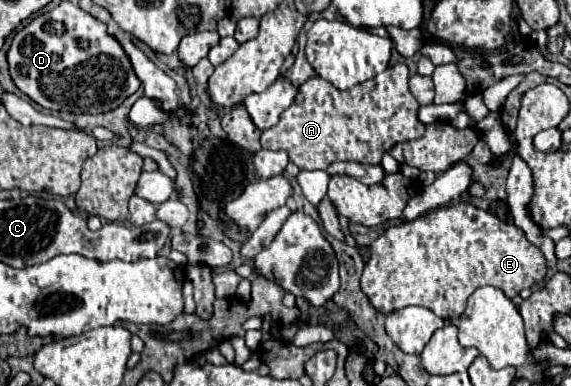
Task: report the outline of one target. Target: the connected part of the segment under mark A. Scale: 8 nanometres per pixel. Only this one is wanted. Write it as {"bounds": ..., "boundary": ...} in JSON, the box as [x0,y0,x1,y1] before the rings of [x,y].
{"bounds":[260,64,426,170],"boundary":[[[396,64],[386,68],[386,72],[358,84],[350,90],[338,90],[330,82],[322,80],[320,76],[312,76],[306,80],[290,104],[288,110],[282,112],[280,122],[262,132],[260,144],[266,150],[286,150],[290,162],[294,162],[300,170],[326,170],[332,162],[338,160],[352,160],[360,164],[380,164],[384,152],[388,152],[394,144],[404,140],[416,140],[422,136],[426,126],[418,120],[420,104],[412,96],[408,88],[408,68],[406,64]]]}

